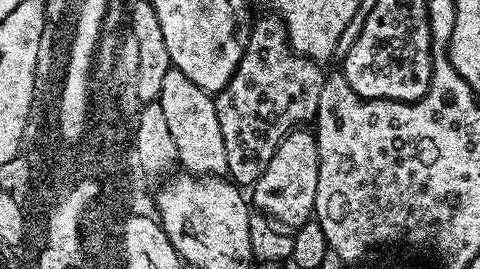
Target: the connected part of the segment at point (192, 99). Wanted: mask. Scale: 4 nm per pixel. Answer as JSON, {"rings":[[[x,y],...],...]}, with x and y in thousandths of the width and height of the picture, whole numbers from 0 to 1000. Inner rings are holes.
{"rings":[[[356,245],[338,290],[338,327],[325,372],[338,394],[377,621],[404,654],[473,651],[471,550],[463,535],[463,483],[454,465],[448,368]]]}

